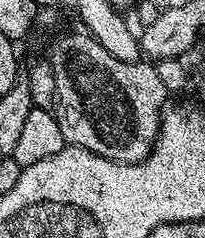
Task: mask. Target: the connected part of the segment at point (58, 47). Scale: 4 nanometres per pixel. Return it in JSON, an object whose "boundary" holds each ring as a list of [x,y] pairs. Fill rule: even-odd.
{"boundary":[[[78,32],[57,38],[49,54],[53,79],[57,82],[53,112],[64,142],[93,151],[110,161],[147,160],[159,138],[159,118],[168,104],[169,88],[154,64],[143,59],[113,59],[94,37]]]}

